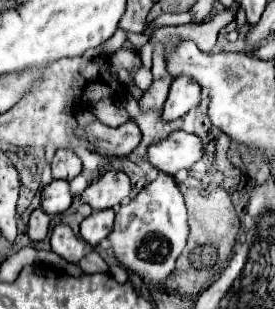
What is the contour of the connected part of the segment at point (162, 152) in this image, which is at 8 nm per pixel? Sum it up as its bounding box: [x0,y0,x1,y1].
[147,130,203,174]

